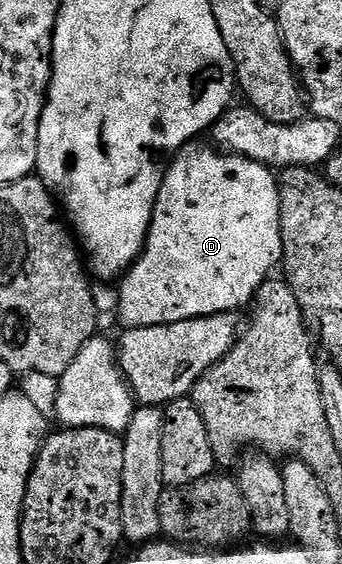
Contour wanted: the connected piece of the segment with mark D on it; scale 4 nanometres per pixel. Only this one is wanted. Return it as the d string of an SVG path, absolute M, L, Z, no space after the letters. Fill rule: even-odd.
M190 145L185 149L177 152L173 156L174 164L169 168L165 168L162 184L158 190L158 196L154 202L154 216L150 222L150 231L146 235L146 246L142 248L142 254L134 260L133 267L125 272L124 278L121 280L122 292L118 295L118 315L123 319L127 328L134 327L159 327L160 325L168 325L176 321L188 321L189 319L199 319L205 315L219 315L225 311L231 313L237 312L237 307L242 307L246 302L249 304L255 298L262 283L267 281L271 276L271 272L266 270L266 265L261 264L257 251L257 238L254 232L247 228L248 223L244 222L245 210L247 205L242 203L244 199L244 190L246 184L236 176L235 170L230 163L230 155L223 153L221 150L209 147L194 147L198 145Z

